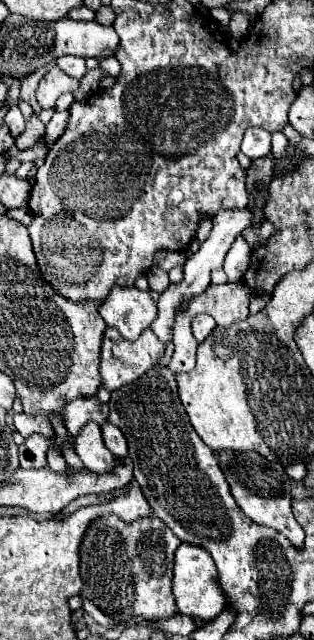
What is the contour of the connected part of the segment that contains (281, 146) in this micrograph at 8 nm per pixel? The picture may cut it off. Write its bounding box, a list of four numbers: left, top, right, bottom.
[271,131,288,162]

